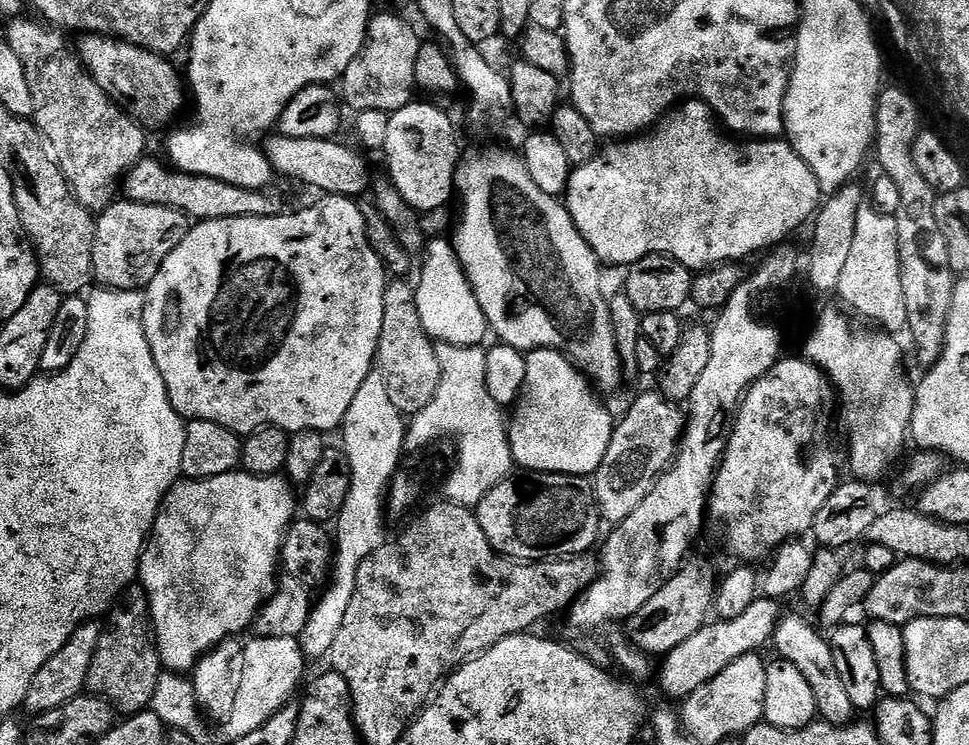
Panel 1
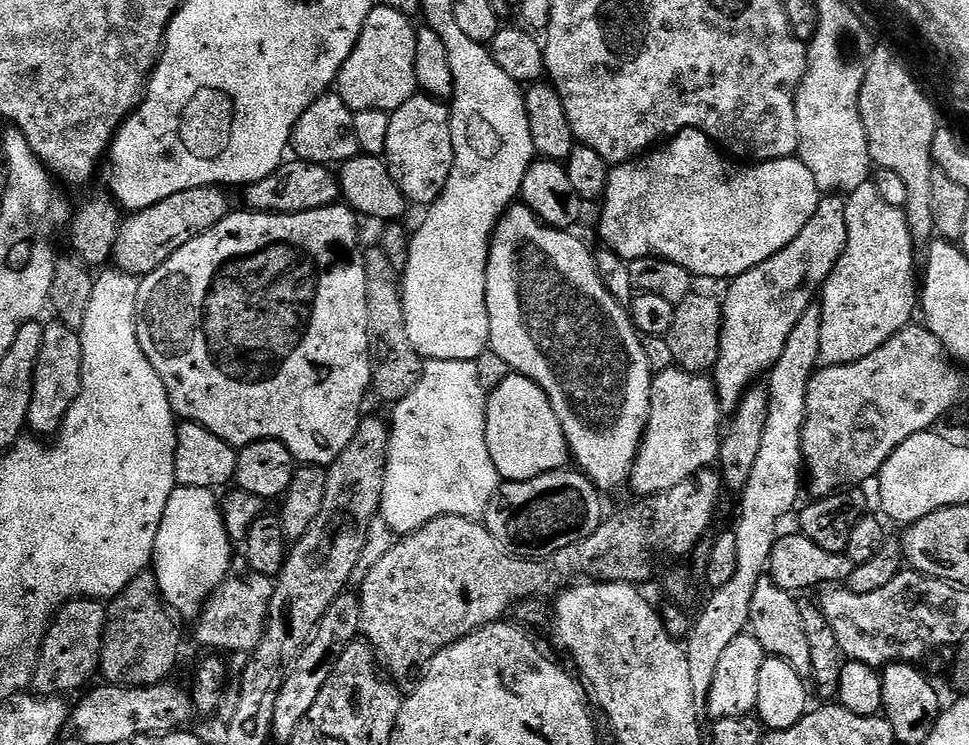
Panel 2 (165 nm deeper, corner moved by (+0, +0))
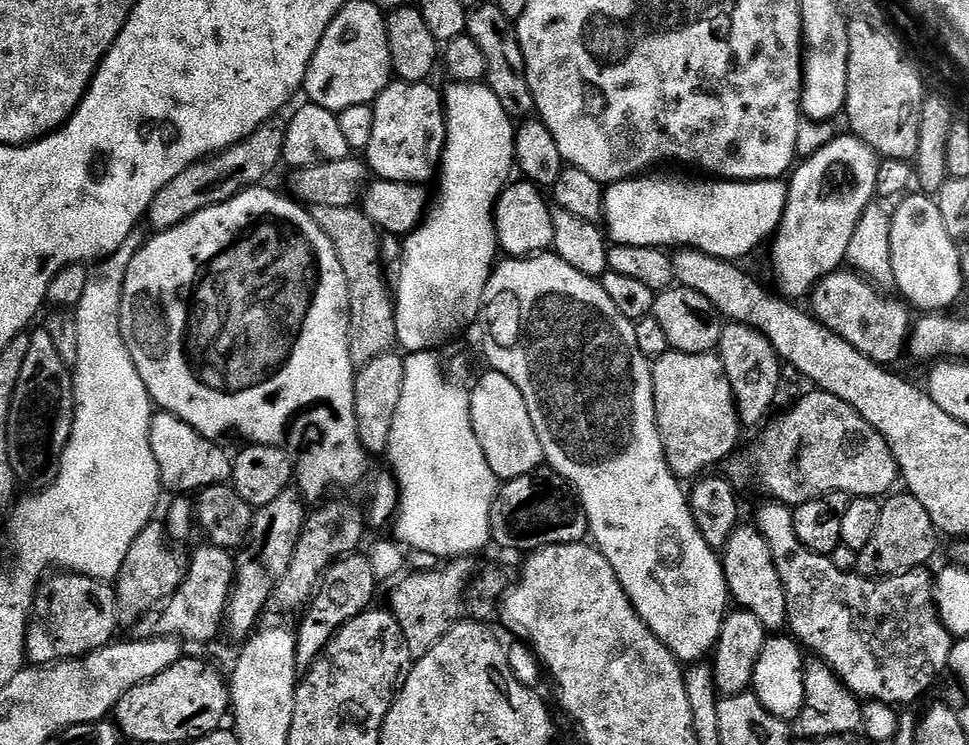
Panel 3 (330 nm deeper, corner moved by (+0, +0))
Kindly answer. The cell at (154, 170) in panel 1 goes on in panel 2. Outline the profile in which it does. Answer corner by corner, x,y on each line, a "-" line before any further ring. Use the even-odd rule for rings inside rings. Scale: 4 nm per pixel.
299,158
289,159
281,164
278,170
274,170
274,174
247,185
243,192
245,209
254,212
270,212
277,216
328,208
341,199
340,181
337,173
329,165
315,164
313,161

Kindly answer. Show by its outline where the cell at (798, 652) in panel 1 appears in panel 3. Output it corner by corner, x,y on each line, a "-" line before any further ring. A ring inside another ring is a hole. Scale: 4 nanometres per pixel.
738,526
730,538
730,542
722,550
722,563
728,591
731,599
736,600
743,611
754,614
758,622
769,633
776,634
788,623
786,610
786,594
782,586
782,578
774,566
774,554
770,554
770,546
766,538
755,526
-
781,627
781,628
780,628

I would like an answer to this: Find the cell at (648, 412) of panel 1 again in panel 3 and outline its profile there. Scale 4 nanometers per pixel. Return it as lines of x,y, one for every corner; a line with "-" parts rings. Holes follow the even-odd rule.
670,350
654,361
652,377
656,421
660,427
664,453
668,456
668,465
674,475
688,482
715,469
712,468
715,464
723,465
737,451
736,443
740,440
742,425
732,383
719,355

